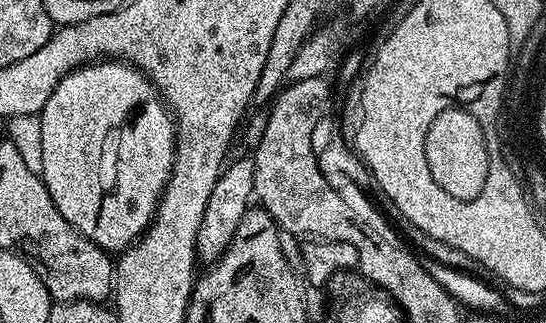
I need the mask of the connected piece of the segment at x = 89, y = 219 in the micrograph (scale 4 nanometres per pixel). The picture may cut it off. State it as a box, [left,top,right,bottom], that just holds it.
[38,61,177,253]

